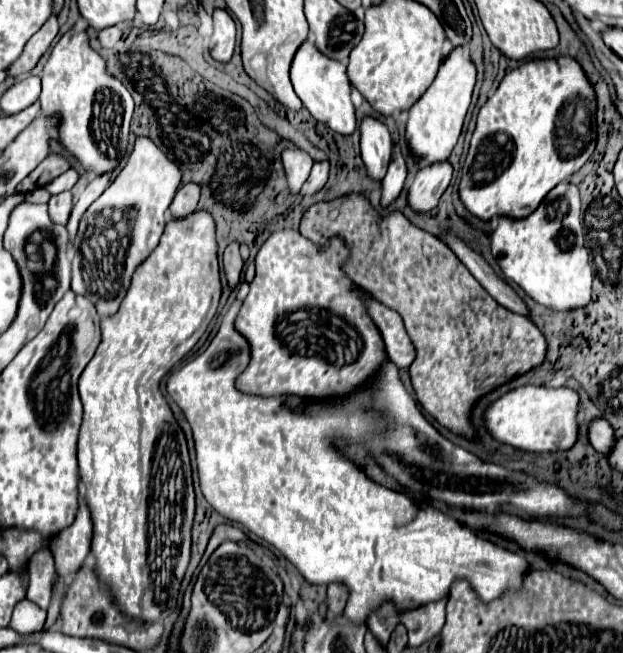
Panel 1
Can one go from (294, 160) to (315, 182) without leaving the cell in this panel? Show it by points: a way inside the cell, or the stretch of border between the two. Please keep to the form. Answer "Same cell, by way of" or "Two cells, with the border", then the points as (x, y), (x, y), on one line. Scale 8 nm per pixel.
Two cells, with the border (299, 194), (302, 185), (310, 176), (310, 171), (313, 167), (313, 162)

